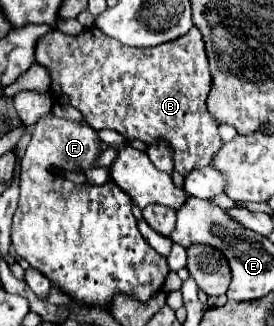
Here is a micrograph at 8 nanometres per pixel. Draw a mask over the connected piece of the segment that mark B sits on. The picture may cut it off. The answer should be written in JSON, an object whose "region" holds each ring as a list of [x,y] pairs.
{"region":[[[95,26],[83,30],[79,36],[67,36],[55,28],[37,42],[35,54],[37,62],[51,74],[53,96],[63,96],[97,130],[111,128],[123,134],[127,140],[141,140],[145,144],[155,144],[161,140],[171,144],[175,168],[183,176],[195,168],[209,166],[213,154],[223,146],[217,132],[217,122],[213,122],[205,106],[207,94],[211,90],[211,74],[207,66],[205,44],[201,32],[195,26],[185,36],[155,48],[129,48],[105,36]]]}

